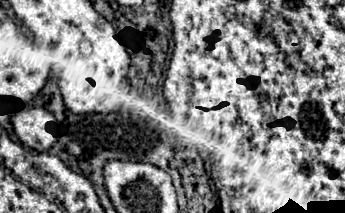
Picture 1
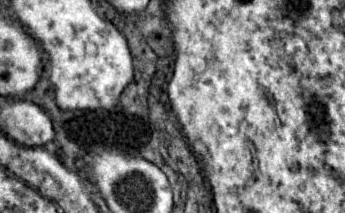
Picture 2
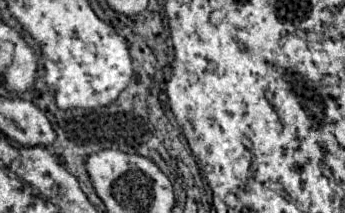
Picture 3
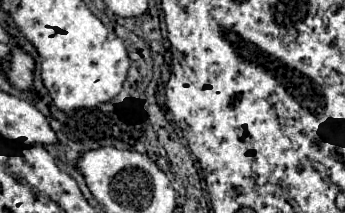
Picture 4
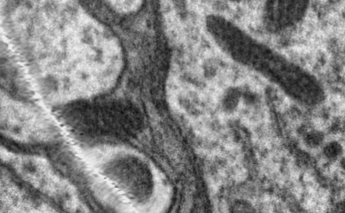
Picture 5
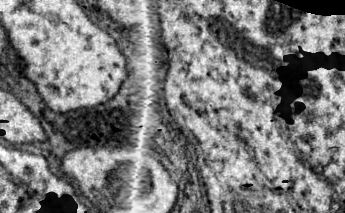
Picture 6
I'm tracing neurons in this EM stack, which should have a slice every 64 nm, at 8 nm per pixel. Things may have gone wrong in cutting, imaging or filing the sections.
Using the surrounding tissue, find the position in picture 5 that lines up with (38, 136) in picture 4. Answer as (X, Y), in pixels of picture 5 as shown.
(41, 139)

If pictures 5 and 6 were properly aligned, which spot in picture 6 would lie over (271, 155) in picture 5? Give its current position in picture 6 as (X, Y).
(273, 155)

